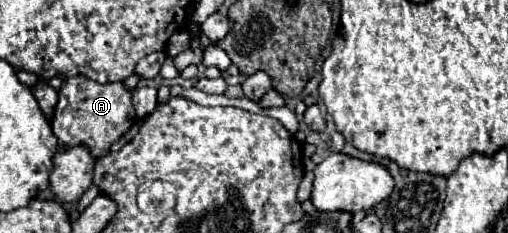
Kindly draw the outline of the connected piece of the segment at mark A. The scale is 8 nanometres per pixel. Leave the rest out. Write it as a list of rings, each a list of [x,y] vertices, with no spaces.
[[[84,75],[64,79],[58,91],[58,103],[52,115],[52,131],[58,137],[62,149],[72,149],[84,145],[94,159],[106,155],[136,121],[136,111],[132,105],[132,91],[124,83],[96,83]]]

